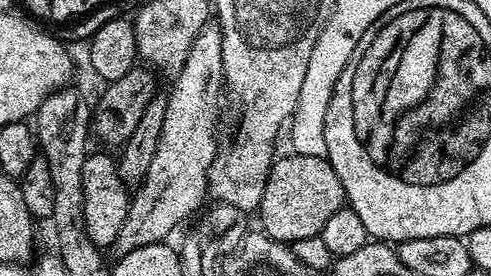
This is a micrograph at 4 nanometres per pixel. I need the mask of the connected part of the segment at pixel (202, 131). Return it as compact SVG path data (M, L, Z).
M208 23L200 31L200 35L196 37L190 51L188 59L184 63L184 67L173 78L174 86L171 87L170 93L166 97L166 110L164 111L164 131L160 131L160 143L156 143L156 153L152 155L152 163L148 166L148 175L142 180L142 184L137 186L130 198L130 206L126 212L124 219L124 227L120 227L120 235L116 235L112 246L113 256L115 258L128 255L132 251L136 251L140 247L148 247L149 245L161 245L167 240L166 236L181 223L185 217L190 217L202 205L202 197L207 196L207 168L208 163L212 162L216 156L214 149L214 128L218 125L218 104L221 103L224 93L224 82L222 79L222 28L216 23Z

